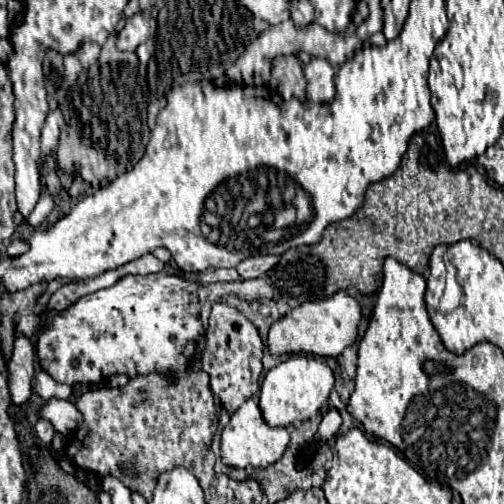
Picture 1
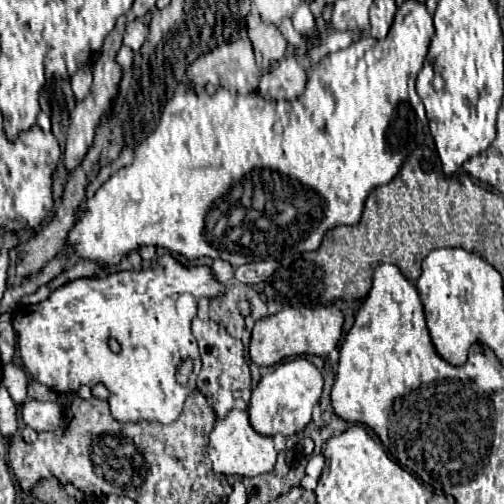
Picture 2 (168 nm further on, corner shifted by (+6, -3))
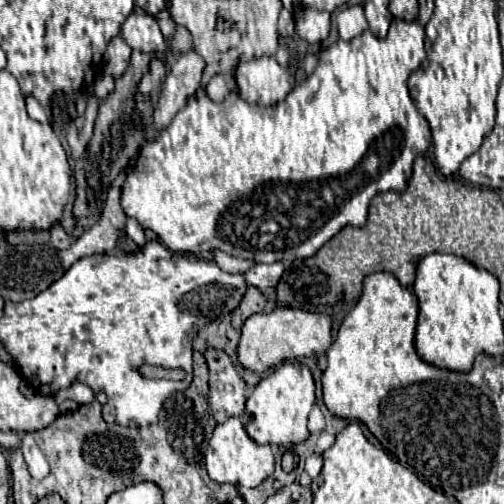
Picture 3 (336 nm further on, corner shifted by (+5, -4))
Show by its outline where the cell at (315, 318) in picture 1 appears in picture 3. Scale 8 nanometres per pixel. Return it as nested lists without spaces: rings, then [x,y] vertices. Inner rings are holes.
[[[280,307],[274,309],[272,313],[258,313],[246,319],[238,343],[238,363],[248,371],[262,373],[274,365],[280,365],[286,359],[324,353],[330,345],[332,345],[332,321],[328,315]]]

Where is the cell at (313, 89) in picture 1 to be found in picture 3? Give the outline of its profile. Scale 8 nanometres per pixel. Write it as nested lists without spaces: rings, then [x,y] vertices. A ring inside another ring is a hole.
[[[274,57],[238,61],[234,65],[234,79],[240,97],[254,105],[274,105],[282,101],[296,83],[292,67],[278,65]]]

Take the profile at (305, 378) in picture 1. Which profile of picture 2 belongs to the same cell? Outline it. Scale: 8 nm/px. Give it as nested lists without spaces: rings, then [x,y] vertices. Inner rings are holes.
[[[293,358],[277,364],[269,374],[261,378],[257,388],[251,394],[249,402],[249,420],[251,426],[265,436],[291,436],[303,430],[311,422],[311,412],[321,398],[323,390],[323,376],[321,372],[305,358]]]

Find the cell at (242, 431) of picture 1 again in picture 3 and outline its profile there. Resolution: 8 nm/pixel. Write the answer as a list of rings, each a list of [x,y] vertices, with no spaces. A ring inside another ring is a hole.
[[[230,417],[226,423],[216,425],[214,435],[210,437],[210,445],[204,455],[204,461],[206,461],[206,471],[210,479],[216,483],[256,487],[274,473],[274,453],[270,445],[258,445],[256,441],[252,441],[244,431],[240,417]]]

